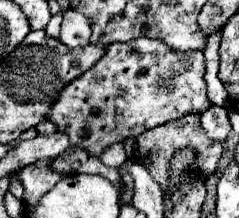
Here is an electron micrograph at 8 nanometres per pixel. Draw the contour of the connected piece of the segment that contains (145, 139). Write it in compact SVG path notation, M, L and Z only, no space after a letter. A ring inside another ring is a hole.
M188 115L188 117L182 117L182 119L170 121L168 125L162 125L162 127L156 127L156 129L150 129L150 131L142 133L142 135L138 137L138 147L136 147L134 159L136 159L138 163L142 163L142 165L150 171L150 175L152 175L162 187L168 189L170 183L168 183L166 171L168 171L168 165L170 165L170 159L172 159L174 151L180 149L180 147L192 147L192 149L196 149L198 159L196 159L196 165L194 165L194 167L196 167L200 173L204 173L204 175L208 177L210 173L216 171L216 163L218 163L218 159L220 159L220 155L222 155L222 145L208 139L208 135L204 133L204 129L202 129L202 125L200 125L200 117L198 117L198 115Z

